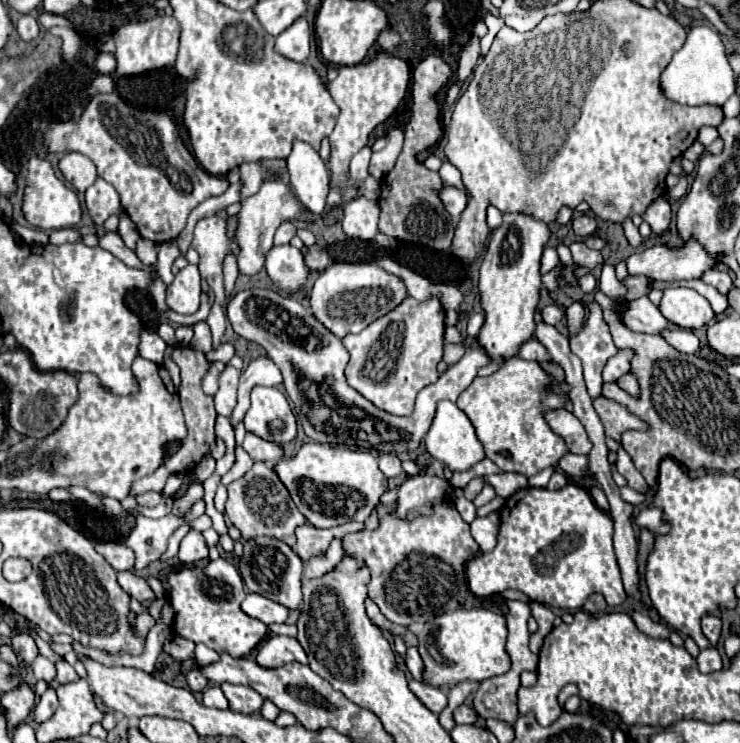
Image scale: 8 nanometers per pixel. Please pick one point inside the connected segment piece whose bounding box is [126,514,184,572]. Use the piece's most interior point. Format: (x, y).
(148, 538)

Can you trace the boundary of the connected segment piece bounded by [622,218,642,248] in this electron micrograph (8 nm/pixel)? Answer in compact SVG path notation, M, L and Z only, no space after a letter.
M626 218L626 220L624 220L622 228L624 228L624 234L626 234L626 238L628 238L630 246L634 246L634 248L636 248L636 246L640 246L640 242L642 242L642 236L640 236L638 228L632 224L632 220L630 220L630 218Z

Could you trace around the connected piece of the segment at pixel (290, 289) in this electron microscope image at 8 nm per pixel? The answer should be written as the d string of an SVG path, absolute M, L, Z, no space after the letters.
M290 244L272 246L266 256L264 268L272 282L286 294L298 292L308 276L308 266L304 264L302 252L292 248Z

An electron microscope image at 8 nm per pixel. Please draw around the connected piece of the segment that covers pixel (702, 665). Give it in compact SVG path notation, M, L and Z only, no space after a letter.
M716 648L700 650L700 656L696 658L696 662L698 662L698 670L704 672L704 674L722 670L722 660L720 660L720 654L718 654Z

